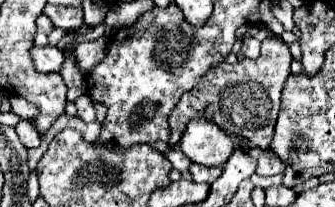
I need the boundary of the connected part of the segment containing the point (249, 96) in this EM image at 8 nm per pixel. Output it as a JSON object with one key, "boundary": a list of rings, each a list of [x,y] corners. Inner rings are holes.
{"boundary":[[[269,38],[261,44],[261,56],[257,60],[244,58],[233,64],[221,62],[219,66],[213,66],[213,70],[209,70],[193,90],[181,96],[181,102],[173,108],[173,114],[169,114],[169,128],[183,132],[189,120],[205,118],[215,122],[221,130],[243,136],[261,150],[269,150],[279,114],[281,90],[289,76],[291,60],[287,44]]]}

